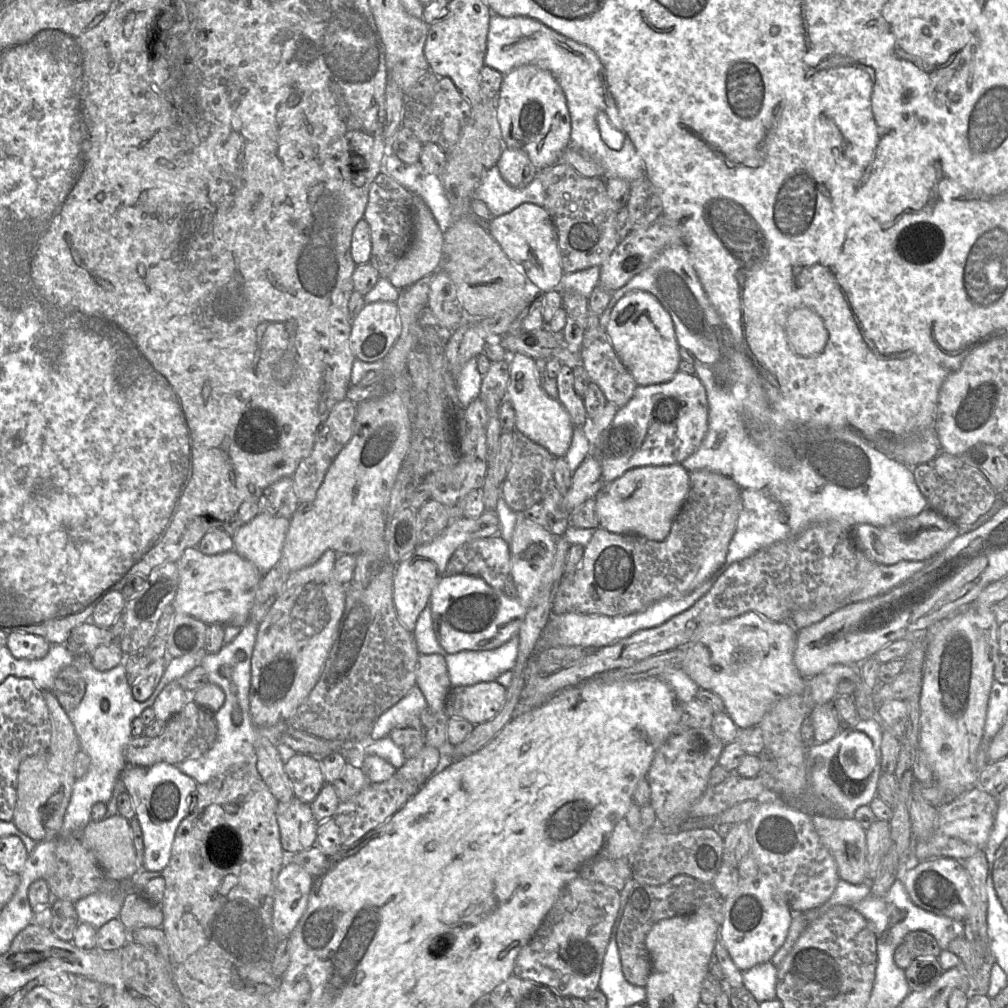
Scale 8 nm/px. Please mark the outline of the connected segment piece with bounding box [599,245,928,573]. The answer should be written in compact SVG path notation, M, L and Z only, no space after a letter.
M674 245L665 248L645 270L635 275L631 280L629 280L629 282L627 282L627 284L612 293L612 297L606 309L599 317L601 328L606 329L610 320L611 312L616 303L624 295L637 290L646 291L655 296L669 313L675 330L680 358L694 365L695 375L700 379L706 391L708 401L708 430L699 448L687 459L681 462L681 464L689 473L697 470L709 470L727 476L738 485L741 492L742 509L737 521L735 532L728 546L725 562L719 568L721 573L723 573L732 563L743 560L764 547L794 537L805 530L807 527L816 523L833 521L845 526L846 528L853 528L858 524L885 526L898 519L916 516L928 507L927 499L923 496L915 482L912 468L906 466L903 463L900 463L899 461L891 459L880 449L870 444L859 433L849 427L830 427L820 425L805 425L804 423L792 423L793 426L786 427L783 432L775 431L775 434L782 434L783 436L780 436L781 439L788 444L788 458L783 459L787 464L787 468L779 465L758 443L756 443L751 438L750 430L758 431L765 430L765 427L773 427L773 413L776 411L774 411L768 401L765 390L761 383L759 373L753 362L739 348L737 348L729 330L725 326L718 312L711 304L705 289L692 265L689 253L683 245Z

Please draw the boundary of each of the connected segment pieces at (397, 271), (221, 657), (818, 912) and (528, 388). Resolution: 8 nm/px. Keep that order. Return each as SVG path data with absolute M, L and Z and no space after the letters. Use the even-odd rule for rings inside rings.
M413 195L414 235L412 242L387 278L398 290L440 269L443 257L444 234L432 212L418 195Z
M248 621L241 629L240 633L229 644L225 644L219 652L207 654L201 662L201 666L208 674L209 683L219 686L224 694L225 701L223 706L214 713L217 723L218 733L214 745L205 754L195 759L188 759L179 764L177 768L187 776L191 777L197 784L205 784L225 774L233 767L238 765L256 765L257 757L253 757L255 742L258 739L258 728L266 729L269 727L257 727L253 724L250 714L249 692L251 686L251 658L256 641L259 624Z
M840 880L830 899L818 908L804 913L807 923L817 919L830 908L836 905L853 906L870 895L869 882L853 885L845 880Z
M521 353L510 355L510 381L506 399L512 403L515 411L515 429L546 448L556 458L566 456L575 426L559 400L550 397L543 389L539 376L539 362Z

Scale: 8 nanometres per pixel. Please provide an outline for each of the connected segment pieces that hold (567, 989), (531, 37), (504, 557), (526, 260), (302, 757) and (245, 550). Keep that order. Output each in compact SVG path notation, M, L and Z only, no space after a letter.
M578 876L561 890L532 939L520 950L513 975L548 987L560 999L586 999L598 989L603 960L620 907L620 892Z
M493 15L484 63L502 75L521 65L535 65L551 72L565 94L570 111L571 146L598 163L605 172L604 179L618 177L632 183L645 177L644 161L623 127L607 88L603 65L591 48L532 18Z
M499 535L476 539L461 545L450 557L445 575L470 575L482 578L502 591L510 576L509 544Z
M523 203L507 214L494 217L486 224L486 229L512 263L542 292L560 289L564 271L557 232L550 215L543 207Z
M295 754L286 759L284 770L292 783L294 796L303 803L311 805L326 784L321 759L308 754Z
M258 513L251 521L242 524L233 537L233 550L243 558L252 562L262 573L266 574L277 565L282 557L282 550L289 528L290 519L274 517L265 513Z

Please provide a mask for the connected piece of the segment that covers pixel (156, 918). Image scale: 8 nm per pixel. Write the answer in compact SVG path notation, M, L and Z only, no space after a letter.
M130 893L124 899L118 919L128 932L143 927L157 928L163 923L163 912L141 894Z

